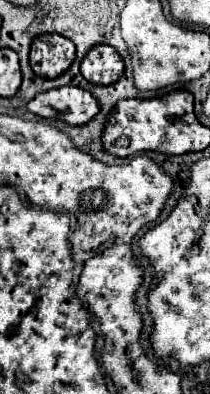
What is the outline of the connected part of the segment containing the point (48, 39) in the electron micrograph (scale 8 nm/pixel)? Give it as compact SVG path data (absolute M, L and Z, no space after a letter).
M57 33L39 35L31 45L29 61L37 77L55 79L63 75L75 61L75 45L73 41Z

